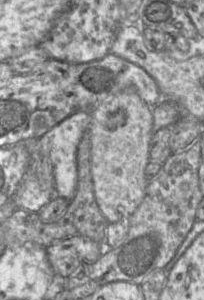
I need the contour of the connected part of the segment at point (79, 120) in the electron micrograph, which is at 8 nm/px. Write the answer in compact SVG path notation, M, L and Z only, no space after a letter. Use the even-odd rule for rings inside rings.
M77 111L55 125L44 135L33 141L24 141L27 143L31 155L31 164L39 158L39 152L49 155L53 166L53 176L55 181L55 196L71 201L77 188L77 149L78 145L87 132L90 112Z

